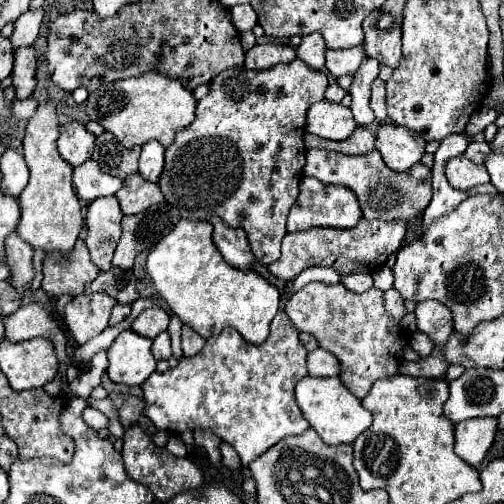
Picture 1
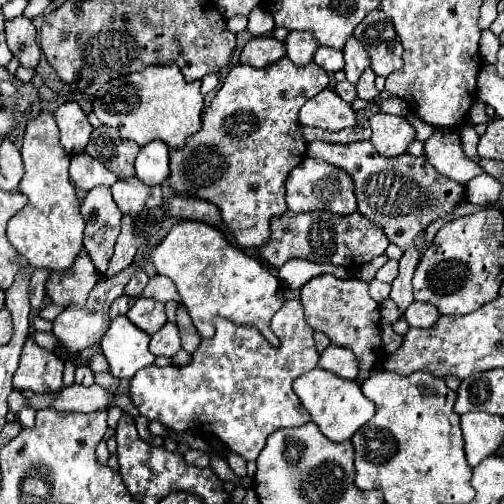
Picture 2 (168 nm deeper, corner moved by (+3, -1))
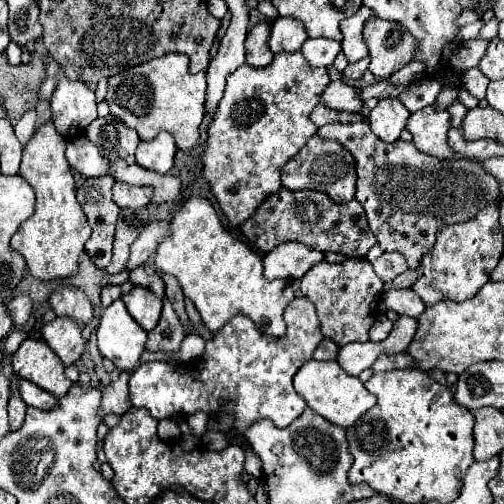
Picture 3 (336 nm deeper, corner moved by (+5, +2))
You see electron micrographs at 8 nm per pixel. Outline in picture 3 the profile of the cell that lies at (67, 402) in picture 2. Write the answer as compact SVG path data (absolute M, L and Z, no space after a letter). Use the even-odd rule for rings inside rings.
M21 379L21 383L19 383L19 393L29 407L37 407L37 409L43 409L43 411L53 409L59 403L57 397L47 395L47 391L43 391L41 387L35 387L33 383L27 383L25 379Z

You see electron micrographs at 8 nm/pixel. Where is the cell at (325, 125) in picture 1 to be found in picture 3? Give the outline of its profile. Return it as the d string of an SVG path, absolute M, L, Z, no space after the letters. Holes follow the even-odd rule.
M331 81L321 93L319 103L333 111L347 111L347 113L357 113L363 105L363 101L357 95L357 89L343 81Z

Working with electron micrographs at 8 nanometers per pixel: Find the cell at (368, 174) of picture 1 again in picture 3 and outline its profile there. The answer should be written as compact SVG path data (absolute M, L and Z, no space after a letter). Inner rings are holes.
M367 121L327 125L317 129L317 135L337 141L353 155L357 165L355 199L363 205L369 227L381 249L405 255L409 269L419 267L421 257L433 247L439 229L467 221L487 203L495 203L499 199L499 181L495 181L493 175L487 175L479 163L469 159L441 161L417 151L413 143L405 143L401 139L395 143L383 143L371 133ZM449 213L455 213L455 219L445 219Z

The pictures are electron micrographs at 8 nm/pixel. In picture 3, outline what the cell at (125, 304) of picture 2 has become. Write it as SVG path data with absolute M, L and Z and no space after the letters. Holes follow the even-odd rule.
M125 281L123 285L107 285L107 287L103 287L103 291L101 291L101 303L103 303L103 307L109 307L113 301L121 299L131 289L133 289L133 285L129 281Z

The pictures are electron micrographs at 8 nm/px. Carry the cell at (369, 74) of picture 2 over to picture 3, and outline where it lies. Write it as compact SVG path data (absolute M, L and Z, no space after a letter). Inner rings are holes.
M363 57L359 63L347 65L347 69L343 71L343 77L347 81L359 81L367 69L369 69L369 57Z

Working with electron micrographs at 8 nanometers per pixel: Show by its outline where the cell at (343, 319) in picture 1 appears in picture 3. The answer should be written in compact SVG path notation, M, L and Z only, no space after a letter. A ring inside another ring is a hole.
M347 259L345 263L317 263L301 279L301 293L315 305L321 333L337 345L369 341L369 329L375 323L381 287L383 281L373 273L371 263L365 259Z

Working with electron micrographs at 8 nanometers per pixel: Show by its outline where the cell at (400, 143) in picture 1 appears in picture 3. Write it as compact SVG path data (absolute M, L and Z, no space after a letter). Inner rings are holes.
M397 97L383 99L375 109L371 109L369 125L371 131L383 141L383 143L395 143L401 135L401 131L407 125L409 111Z

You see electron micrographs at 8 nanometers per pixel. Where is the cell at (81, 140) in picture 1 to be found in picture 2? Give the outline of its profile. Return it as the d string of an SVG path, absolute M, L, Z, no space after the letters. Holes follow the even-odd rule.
M63 102L55 110L55 120L61 132L61 146L69 154L79 154L85 150L93 126L87 120L87 114L77 102Z

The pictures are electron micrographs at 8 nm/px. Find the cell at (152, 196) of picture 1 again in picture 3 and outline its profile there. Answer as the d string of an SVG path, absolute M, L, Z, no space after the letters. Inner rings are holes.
M115 181L115 187L113 187L113 201L119 207L131 207L131 209L145 207L149 205L151 195L153 195L151 187L137 187L123 181Z

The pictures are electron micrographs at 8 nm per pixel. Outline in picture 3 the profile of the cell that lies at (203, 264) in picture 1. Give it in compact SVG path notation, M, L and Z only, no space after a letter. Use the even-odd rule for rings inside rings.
M189 199L171 219L169 231L169 237L163 237L157 247L155 265L161 273L173 275L179 281L185 297L195 303L201 321L209 331L215 333L227 319L243 313L257 323L259 331L271 337L285 335L281 313L295 297L293 287L283 279L267 281L263 277L261 257L221 225L213 205L207 199Z

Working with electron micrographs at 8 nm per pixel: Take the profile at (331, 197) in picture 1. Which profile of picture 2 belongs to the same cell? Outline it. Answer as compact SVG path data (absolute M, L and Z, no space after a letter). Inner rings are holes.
M303 158L299 166L289 172L287 178L287 206L293 212L309 212L309 210L329 210L335 214L353 214L355 194L353 194L353 180L349 174L337 166L327 166L327 162L317 162L317 158Z

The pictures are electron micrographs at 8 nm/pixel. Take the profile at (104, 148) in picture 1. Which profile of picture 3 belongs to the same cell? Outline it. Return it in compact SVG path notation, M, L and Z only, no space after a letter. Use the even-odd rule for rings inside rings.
M111 115L105 119L95 119L85 133L87 139L99 147L105 159L123 159L127 165L135 163L135 149L141 139L133 129L127 129L119 119Z

